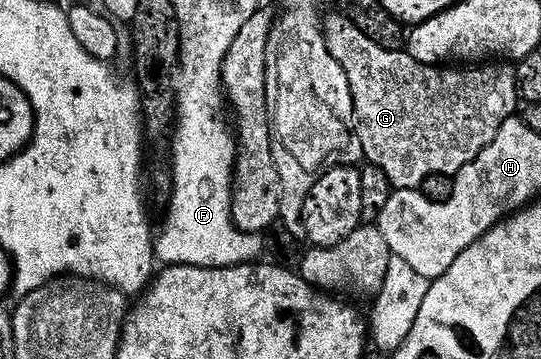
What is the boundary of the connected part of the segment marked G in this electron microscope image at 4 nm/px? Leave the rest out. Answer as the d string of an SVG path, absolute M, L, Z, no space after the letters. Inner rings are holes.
M344 21L342 25L343 27L330 27L329 25L326 27L325 37L327 39L327 47L333 56L333 60L337 60L341 64L341 68L349 80L349 92L353 96L355 134L358 136L358 142L362 144L364 159L370 164L379 166L385 172L390 185L394 189L414 190L419 188L425 176L429 176L430 173L443 173L454 176L462 166L469 164L475 159L477 152L481 152L481 148L485 148L489 144L489 140L493 140L497 128L501 128L501 124L505 119L512 117L516 113L515 102L518 103L520 97L519 90L515 86L514 65L499 64L503 66L483 66L487 64L471 64L468 65L471 66L468 70L450 70L447 67L450 65L447 64L439 65L413 60L413 56L403 48L397 50L381 48L381 44L369 40L369 36L365 36L365 32L361 32L361 28L357 28L349 21Z

